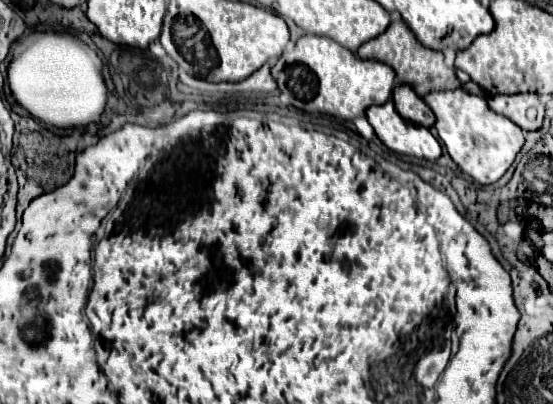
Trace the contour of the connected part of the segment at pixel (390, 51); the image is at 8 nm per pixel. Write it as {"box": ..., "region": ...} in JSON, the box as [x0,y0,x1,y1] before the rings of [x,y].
{"box":[357,20,461,98],"region":[[[403,20],[391,22],[383,34],[361,44],[357,50],[357,56],[359,58],[375,58],[375,60],[389,64],[395,70],[397,78],[403,84],[409,84],[421,98],[433,90],[457,90],[457,88],[461,88],[461,82],[455,76],[455,70],[443,62],[443,54],[437,50],[425,48],[413,36],[413,30]]]}

